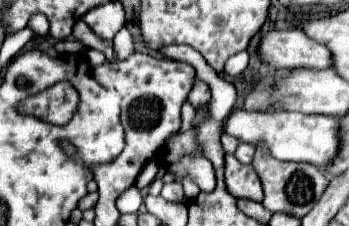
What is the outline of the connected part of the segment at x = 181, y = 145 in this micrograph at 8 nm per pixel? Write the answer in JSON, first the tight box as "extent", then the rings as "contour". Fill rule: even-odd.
{"extent":[162,105,216,191],"contour":[[[208,105],[196,111],[196,117],[188,131],[176,131],[168,137],[162,147],[162,167],[170,175],[174,175],[174,181],[178,183],[190,177],[200,187],[200,191],[212,191],[216,187],[214,167],[202,155],[202,149],[196,139],[196,127],[204,119],[208,119]]]}

